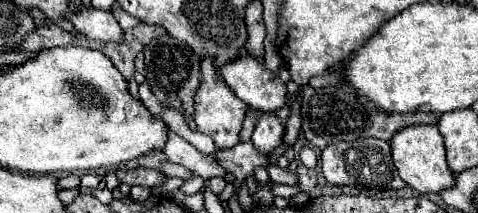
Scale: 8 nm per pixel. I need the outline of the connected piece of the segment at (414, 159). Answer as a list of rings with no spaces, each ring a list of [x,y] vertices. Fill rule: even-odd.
[[[421,124],[421,126],[401,128],[389,140],[389,146],[391,146],[391,154],[393,154],[393,164],[395,164],[401,180],[407,182],[417,192],[429,194],[429,192],[441,192],[441,190],[453,186],[455,178],[453,178],[451,170],[447,168],[443,136],[441,136],[441,132],[439,132],[437,126],[433,126],[433,124]]]

